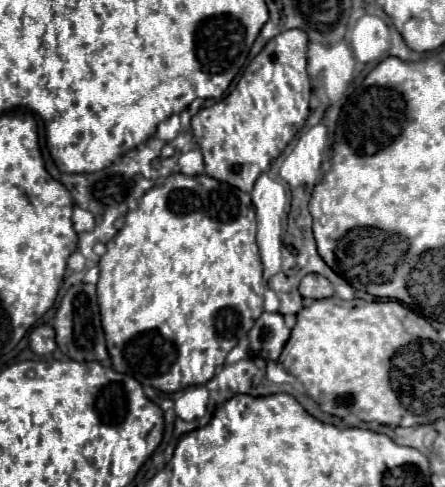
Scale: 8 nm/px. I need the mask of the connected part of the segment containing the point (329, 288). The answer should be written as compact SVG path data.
M306 275L300 283L300 295L304 299L326 299L334 295L334 285L322 275Z

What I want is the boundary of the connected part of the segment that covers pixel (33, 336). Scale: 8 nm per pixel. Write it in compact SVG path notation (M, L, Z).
M40 325L40 327L34 327L32 333L30 333L30 349L36 353L36 355L48 355L56 349L56 335L54 335L54 329L50 325Z

